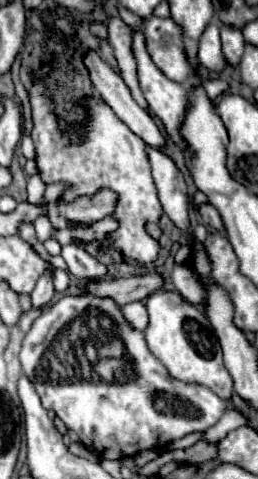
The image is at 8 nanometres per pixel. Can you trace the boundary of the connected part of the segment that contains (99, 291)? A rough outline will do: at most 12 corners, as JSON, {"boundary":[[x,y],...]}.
{"boundary":[[163,275],[89,283],[87,291],[119,305],[141,301],[163,287]]}

